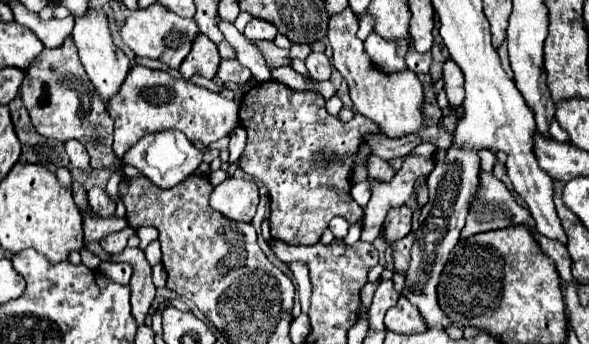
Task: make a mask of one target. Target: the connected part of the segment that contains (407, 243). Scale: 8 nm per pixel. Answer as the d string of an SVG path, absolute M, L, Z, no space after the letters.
M410 233L410 235L406 235L406 237L402 237L402 239L394 241L394 243L390 243L390 247L394 251L392 257L394 257L394 269L396 271L406 273L408 263L410 263L410 249L412 249L414 241L416 241L416 235Z

